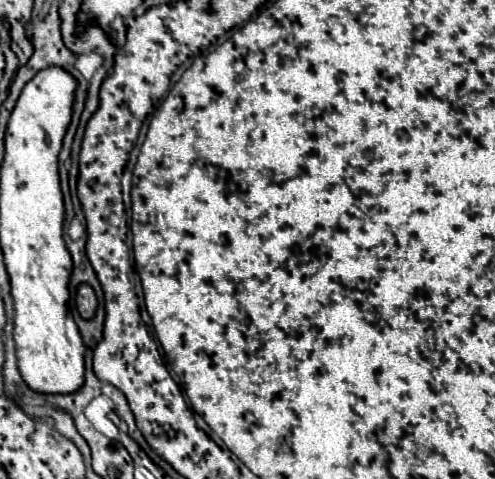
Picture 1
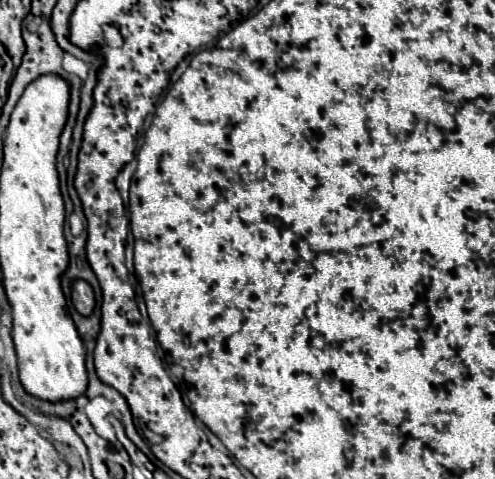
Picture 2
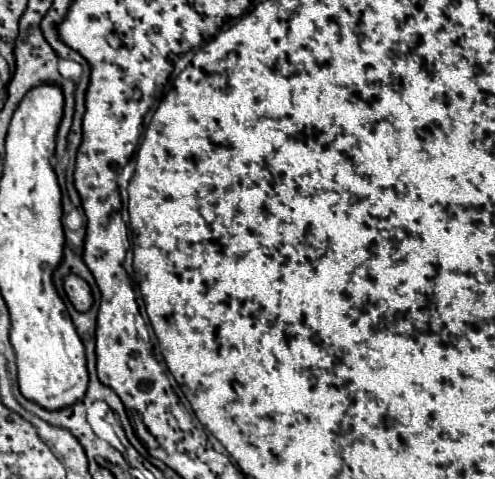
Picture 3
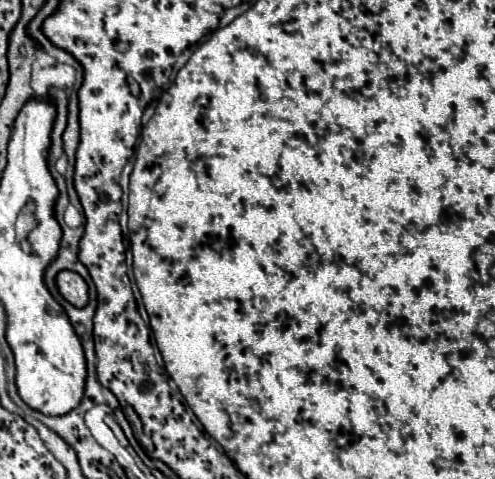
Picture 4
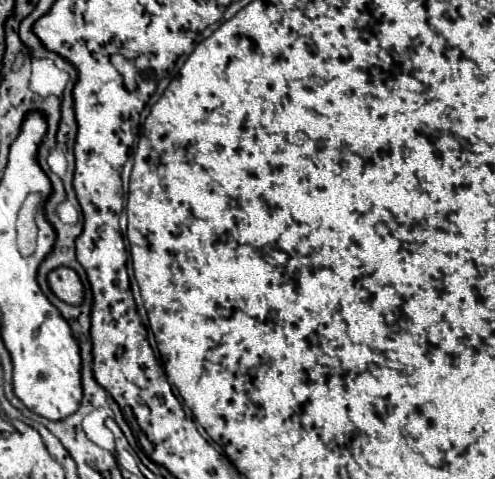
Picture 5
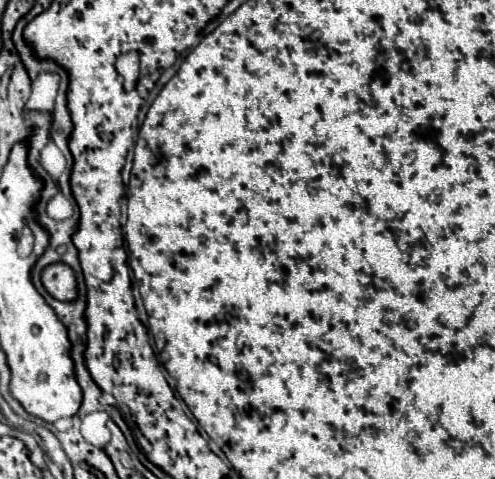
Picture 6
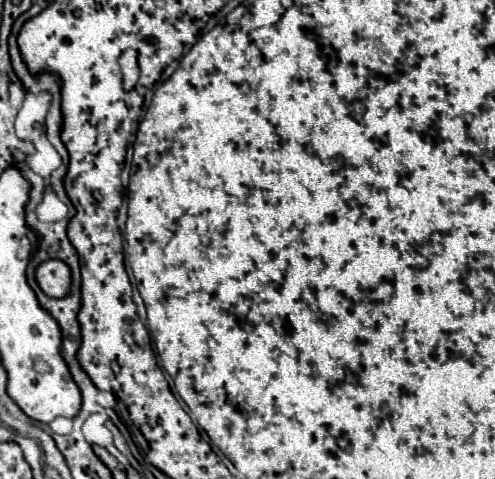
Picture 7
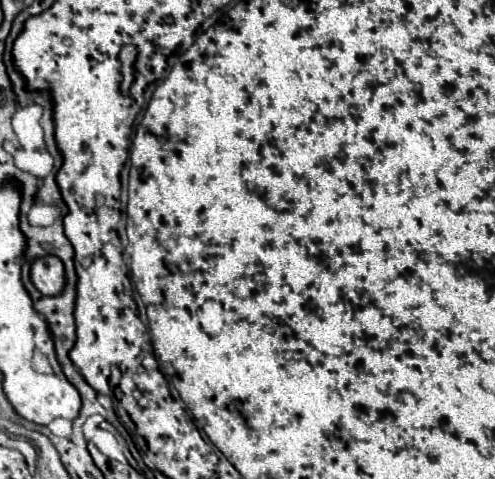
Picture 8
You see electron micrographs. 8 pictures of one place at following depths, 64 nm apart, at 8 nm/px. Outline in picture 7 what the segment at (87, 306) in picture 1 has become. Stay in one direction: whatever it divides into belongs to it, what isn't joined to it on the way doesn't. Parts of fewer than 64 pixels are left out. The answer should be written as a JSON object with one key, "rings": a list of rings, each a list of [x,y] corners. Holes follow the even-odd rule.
{"rings":[[[48,260],[38,266],[36,280],[44,294],[52,298],[64,298],[68,296],[68,284],[72,284],[70,268],[62,260]]]}

